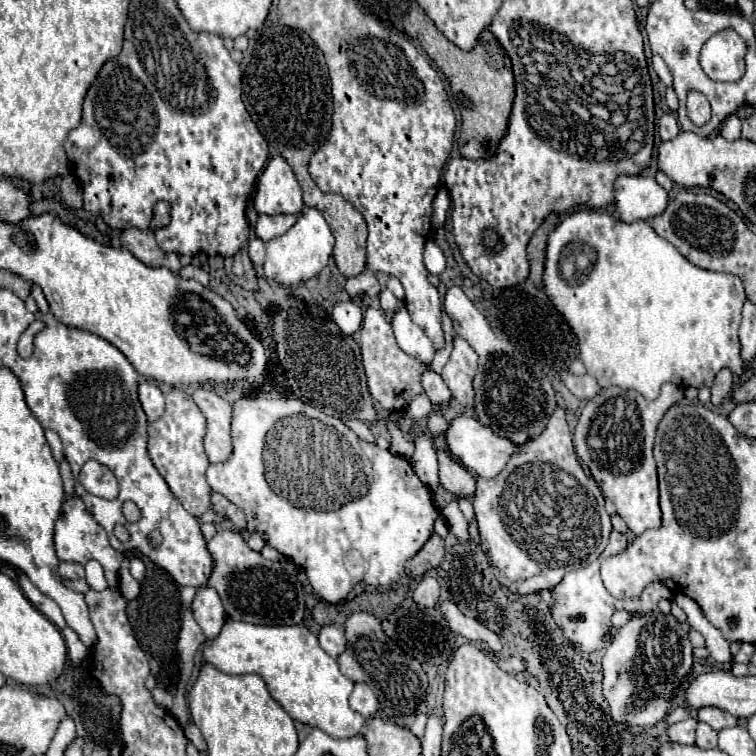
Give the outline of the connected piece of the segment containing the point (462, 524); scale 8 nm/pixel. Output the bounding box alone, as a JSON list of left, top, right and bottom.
[441,500,471,544]

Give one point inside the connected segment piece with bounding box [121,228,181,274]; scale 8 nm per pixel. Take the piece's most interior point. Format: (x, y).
(142, 245)

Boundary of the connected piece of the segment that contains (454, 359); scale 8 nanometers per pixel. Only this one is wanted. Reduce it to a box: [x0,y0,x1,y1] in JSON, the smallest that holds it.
[441,336,477,408]

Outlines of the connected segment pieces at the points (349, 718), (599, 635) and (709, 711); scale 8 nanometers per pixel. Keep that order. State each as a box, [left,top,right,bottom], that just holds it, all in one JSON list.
[[203,620,365,738],[551,530,671,652],[697,706,737,732]]

